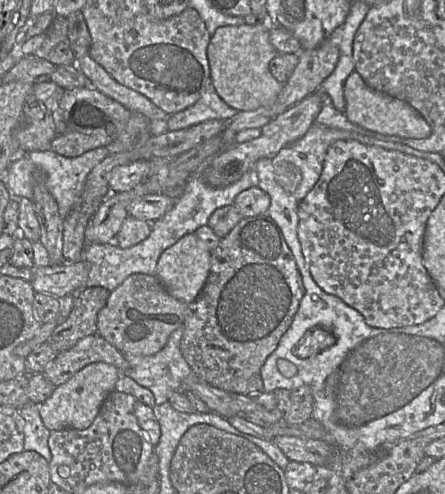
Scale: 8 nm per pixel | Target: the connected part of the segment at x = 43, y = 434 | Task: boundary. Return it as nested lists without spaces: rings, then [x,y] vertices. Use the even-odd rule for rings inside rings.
[[[29,402],[18,409],[20,416],[24,420],[24,451],[35,451],[49,463],[52,458],[48,446],[51,432],[41,420],[39,406]]]

